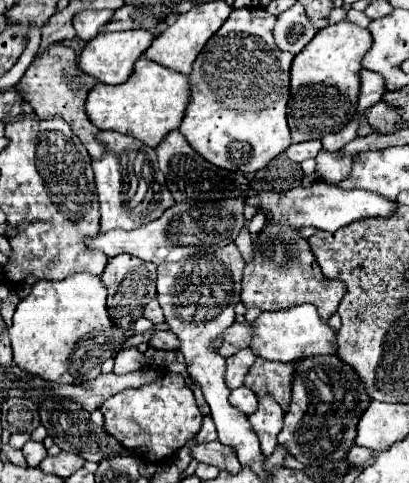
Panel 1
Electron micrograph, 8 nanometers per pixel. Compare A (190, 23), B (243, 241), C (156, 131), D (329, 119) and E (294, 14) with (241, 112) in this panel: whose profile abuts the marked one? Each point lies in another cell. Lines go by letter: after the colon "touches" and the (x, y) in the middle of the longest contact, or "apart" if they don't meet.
A: touches (207, 41)
B: apart
C: touches (187, 103)
D: touches (287, 102)
E: touches (275, 43)

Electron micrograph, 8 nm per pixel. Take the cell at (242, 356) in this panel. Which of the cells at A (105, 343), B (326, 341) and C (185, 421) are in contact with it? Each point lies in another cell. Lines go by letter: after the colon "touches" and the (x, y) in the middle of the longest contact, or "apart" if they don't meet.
A: apart
B: touches (252, 351)
C: apart

